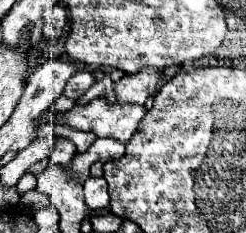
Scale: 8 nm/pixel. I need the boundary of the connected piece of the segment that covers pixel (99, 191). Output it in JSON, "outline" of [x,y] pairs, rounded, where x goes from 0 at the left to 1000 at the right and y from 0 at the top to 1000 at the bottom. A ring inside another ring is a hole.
{"outline":[[[362,760],[346,777],[346,871],[386,906],[443,888],[443,828],[419,760]]]}

